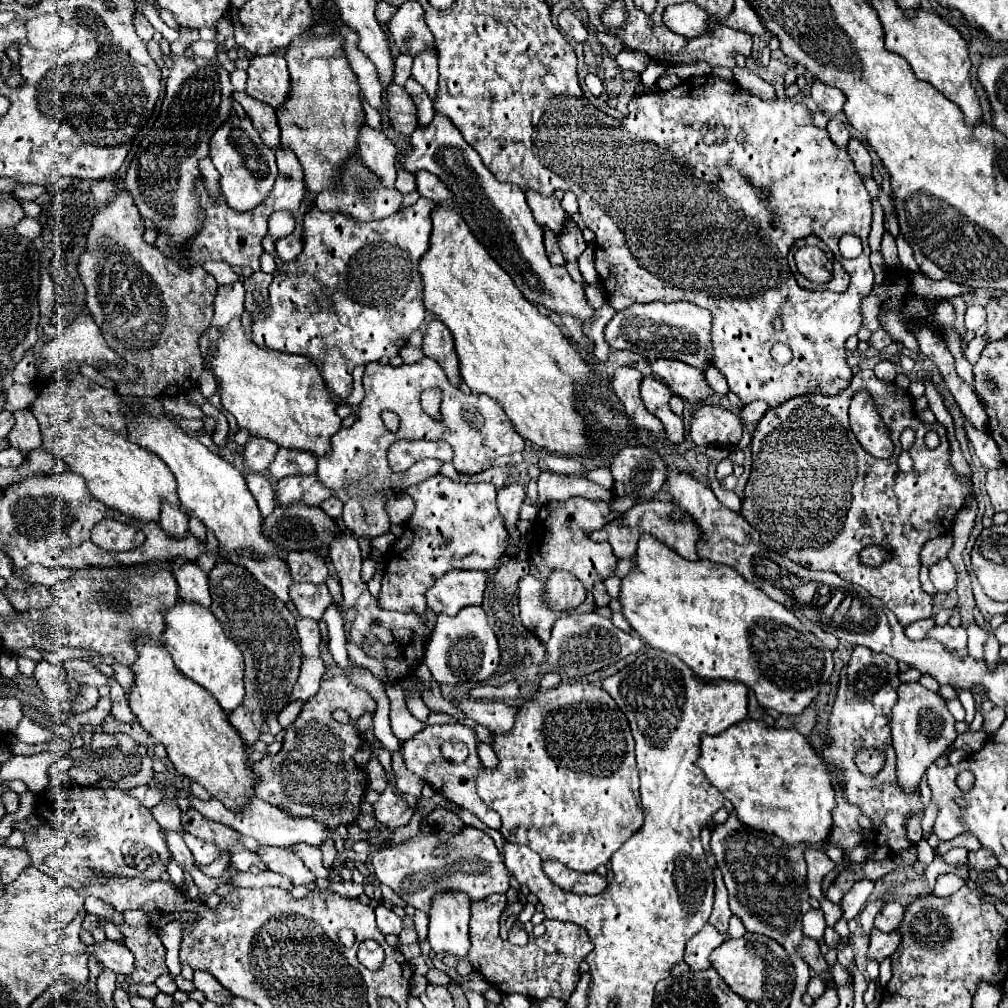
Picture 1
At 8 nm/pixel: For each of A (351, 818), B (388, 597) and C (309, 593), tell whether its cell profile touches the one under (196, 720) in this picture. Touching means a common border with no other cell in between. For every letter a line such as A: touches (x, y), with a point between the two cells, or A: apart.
A: touches (254, 780)
B: apart
C: apart

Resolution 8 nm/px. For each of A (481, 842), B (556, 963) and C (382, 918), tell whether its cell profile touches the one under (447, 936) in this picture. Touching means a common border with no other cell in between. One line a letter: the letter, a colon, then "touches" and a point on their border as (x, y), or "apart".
A: touches (448, 890)
B: touches (468, 929)
C: apart

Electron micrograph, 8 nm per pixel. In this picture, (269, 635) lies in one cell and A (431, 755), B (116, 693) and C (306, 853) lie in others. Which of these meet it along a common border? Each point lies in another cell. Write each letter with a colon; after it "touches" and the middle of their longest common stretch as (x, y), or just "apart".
A: apart
B: apart
C: apart

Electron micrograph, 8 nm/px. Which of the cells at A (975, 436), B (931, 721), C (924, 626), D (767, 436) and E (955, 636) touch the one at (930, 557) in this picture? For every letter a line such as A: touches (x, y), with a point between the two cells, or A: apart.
A: apart
B: apart
C: apart
D: touches (929, 540)
E: apart

